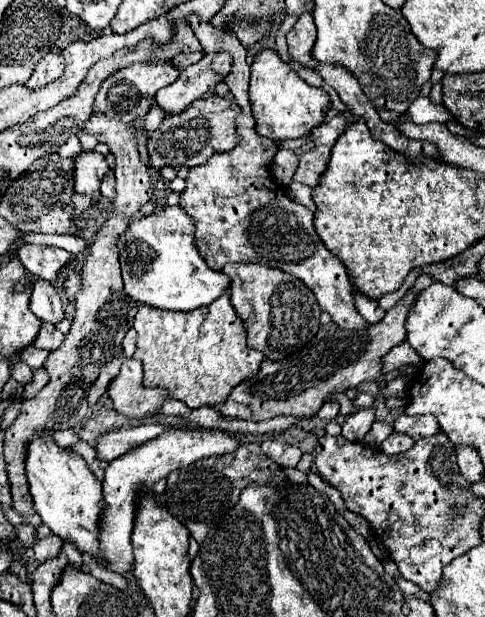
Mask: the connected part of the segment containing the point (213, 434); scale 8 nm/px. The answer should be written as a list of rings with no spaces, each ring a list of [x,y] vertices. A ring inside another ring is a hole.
[[[173,429],[163,433],[161,437],[147,441],[145,445],[135,447],[133,451],[125,453],[123,457],[109,463],[105,469],[103,479],[103,533],[101,533],[101,547],[103,559],[107,561],[105,567],[125,575],[133,565],[133,547],[131,547],[131,533],[133,533],[133,515],[137,505],[137,495],[141,491],[149,491],[155,481],[167,477],[171,471],[191,465],[197,459],[205,459],[211,455],[223,455],[235,451],[241,443],[233,433],[225,431],[197,431],[197,429]]]

